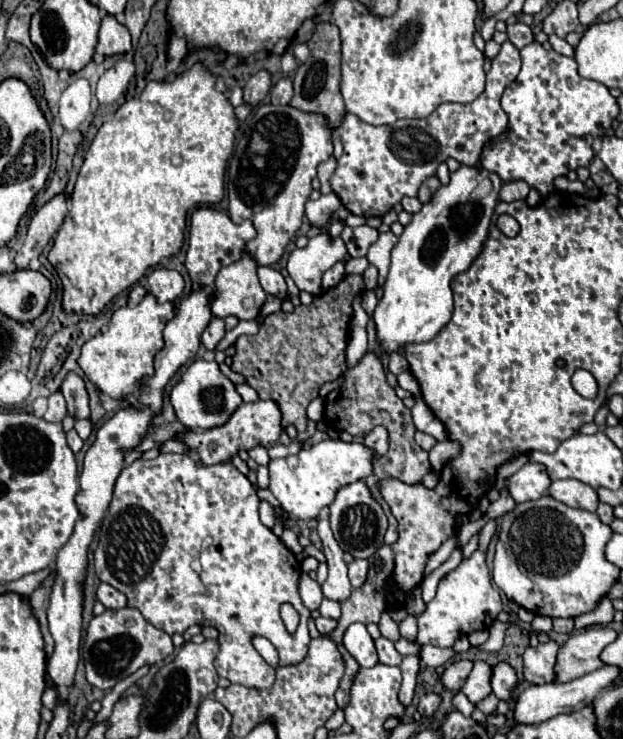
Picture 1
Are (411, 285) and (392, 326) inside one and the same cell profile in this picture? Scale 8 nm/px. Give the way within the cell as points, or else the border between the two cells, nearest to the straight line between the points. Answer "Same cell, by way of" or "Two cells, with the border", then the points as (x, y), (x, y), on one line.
Same cell, by way of (403, 305)

